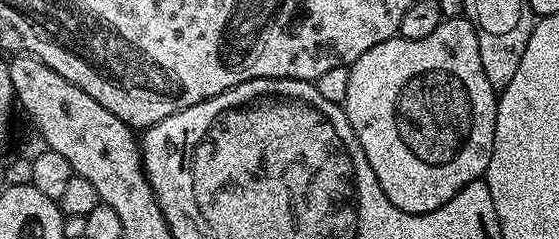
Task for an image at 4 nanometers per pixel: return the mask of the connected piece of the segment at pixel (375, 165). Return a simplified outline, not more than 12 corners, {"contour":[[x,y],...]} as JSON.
{"contour":[[465,16],[348,65],[387,198],[430,212],[491,162],[498,93]]}

